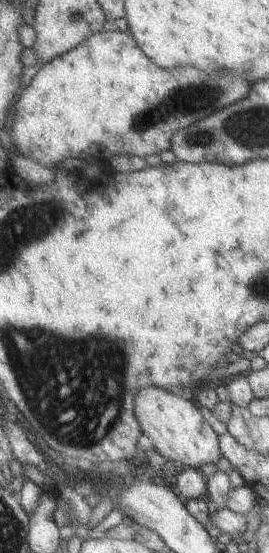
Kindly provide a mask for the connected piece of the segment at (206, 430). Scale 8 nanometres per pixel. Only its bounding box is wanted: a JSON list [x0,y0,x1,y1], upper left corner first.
[133,386,221,469]

